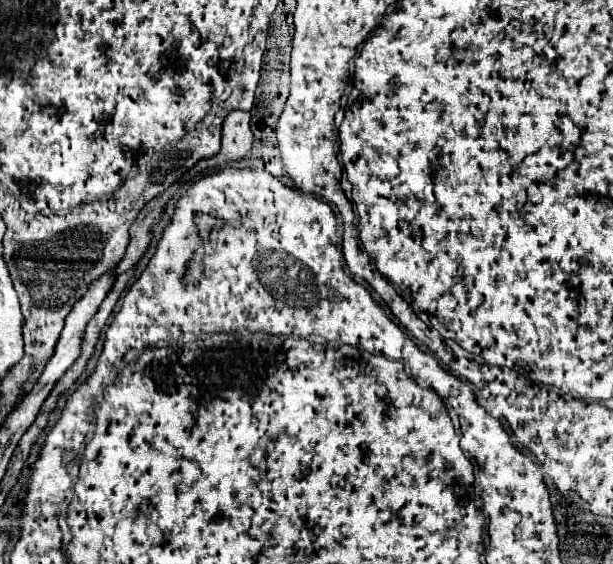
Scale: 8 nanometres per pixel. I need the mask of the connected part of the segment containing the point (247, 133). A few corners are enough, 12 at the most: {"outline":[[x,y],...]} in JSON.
{"outline":[[230,111],[222,127],[222,147],[196,165],[238,161],[252,147],[250,113]]}

